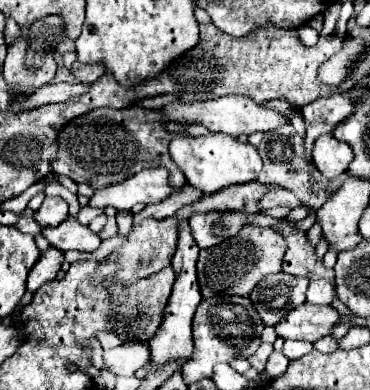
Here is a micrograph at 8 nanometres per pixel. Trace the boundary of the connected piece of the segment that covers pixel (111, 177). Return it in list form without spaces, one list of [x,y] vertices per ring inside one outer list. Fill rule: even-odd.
[[[138,106],[132,108],[124,108],[124,110],[112,110],[112,108],[98,108],[92,110],[84,116],[80,116],[80,144],[78,144],[78,124],[70,122],[64,126],[64,130],[58,134],[58,160],[52,162],[52,172],[56,174],[64,174],[68,178],[72,178],[76,184],[88,184],[94,190],[106,188],[108,184],[116,184],[116,182],[124,182],[126,178],[138,174],[144,168],[156,168],[156,166],[166,166],[170,170],[170,184],[174,188],[182,188],[186,184],[184,174],[180,172],[180,168],[176,168],[176,164],[172,162],[166,144],[170,144],[170,140],[174,138],[172,132],[166,132],[166,124],[170,120],[162,114],[162,110],[144,110]]]

